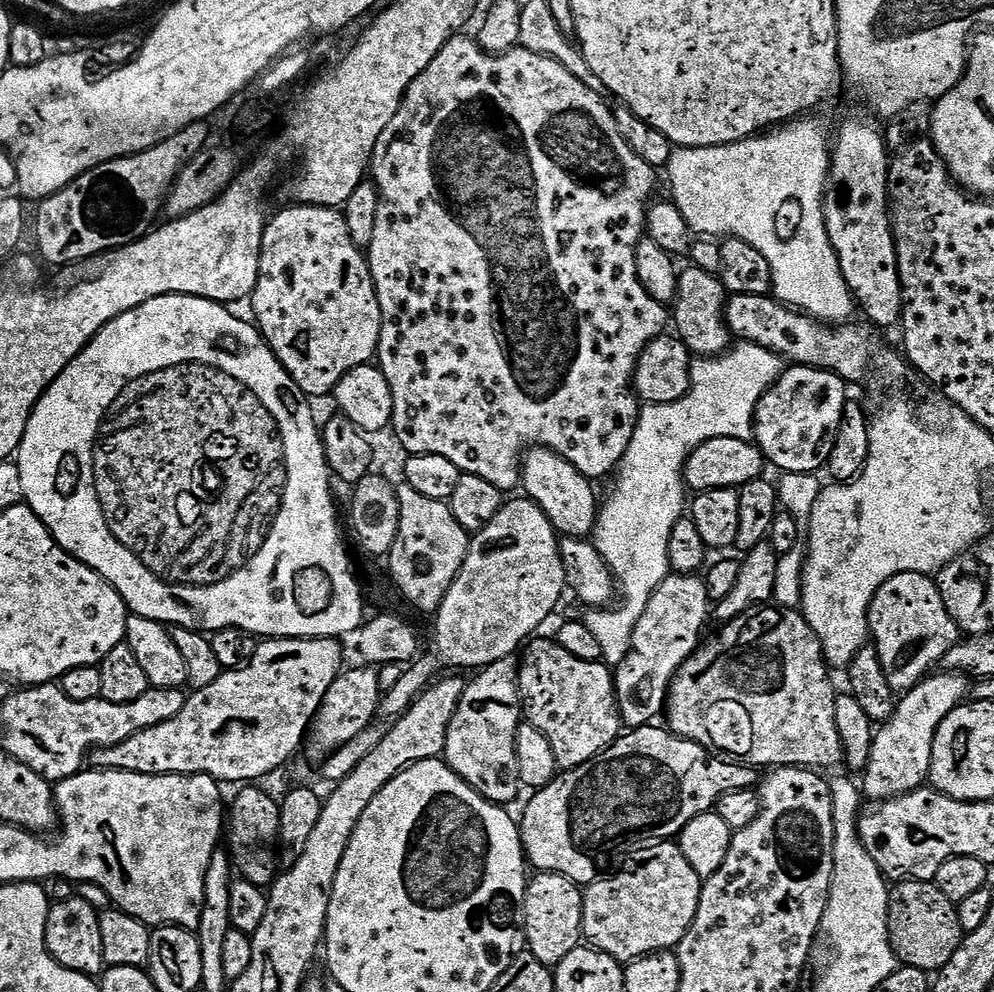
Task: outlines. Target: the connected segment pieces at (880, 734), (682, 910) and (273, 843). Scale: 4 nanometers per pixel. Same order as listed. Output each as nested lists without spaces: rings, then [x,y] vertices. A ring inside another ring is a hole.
[[[940,670],[925,676],[897,699],[894,714],[875,729],[872,737],[870,762],[862,773],[862,792],[867,799],[869,796],[872,802],[893,800],[929,783],[930,762],[938,726],[942,726],[942,722],[955,708],[965,703],[969,689],[969,677]]]
[[[656,842],[641,852],[644,853],[640,856],[640,864],[618,873],[617,876],[605,875],[603,878],[598,878],[583,889],[583,939],[599,952],[610,954],[610,958],[621,962],[637,960],[652,952],[675,949],[690,930],[700,901],[702,877],[696,873],[694,866],[690,866],[690,862],[686,862],[686,854],[682,854],[679,843]]]
[[[244,786],[226,808],[226,851],[232,857],[235,871],[243,879],[267,889],[278,875],[278,837],[280,834],[280,805],[277,797],[263,792],[260,786]]]

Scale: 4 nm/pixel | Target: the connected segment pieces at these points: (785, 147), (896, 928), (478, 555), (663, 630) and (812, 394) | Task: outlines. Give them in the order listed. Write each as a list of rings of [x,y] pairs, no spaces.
[[[788,122],[775,130],[765,131],[763,134],[757,134],[748,137],[746,140],[739,140],[733,144],[723,144],[722,146],[710,146],[709,148],[676,148],[670,154],[670,162],[666,169],[668,175],[668,184],[672,187],[670,199],[672,203],[678,206],[686,214],[700,212],[700,228],[705,237],[708,238],[727,238],[737,236],[742,242],[750,242],[754,250],[766,258],[772,271],[772,291],[771,295],[780,303],[788,305],[789,308],[795,308],[804,313],[805,316],[813,316],[816,320],[823,320],[833,326],[842,324],[853,319],[852,308],[854,312],[854,301],[852,291],[846,286],[846,278],[840,273],[840,263],[836,257],[834,246],[826,234],[824,226],[824,183],[828,180],[828,165],[830,163],[830,144],[824,141],[824,136],[816,128],[807,128],[804,122]]]
[[[901,880],[888,893],[888,937],[890,946],[897,961],[909,968],[920,968],[929,974],[939,973],[941,968],[954,958],[960,943],[964,941],[965,932],[958,922],[958,910],[956,905],[938,890],[938,886],[932,880]]]
[[[519,499],[505,502],[490,523],[471,537],[462,570],[454,578],[450,590],[446,590],[446,598],[442,598],[440,609],[434,614],[436,641],[428,653],[425,651],[415,663],[401,671],[405,672],[393,682],[389,692],[387,689],[386,694],[381,695],[378,713],[381,721],[392,722],[400,717],[413,700],[429,687],[430,681],[443,673],[440,672],[443,668],[479,670],[499,660],[515,657],[522,645],[539,633],[536,631],[551,618],[560,599],[566,596],[566,570],[560,557],[558,533],[550,518],[546,518],[544,511],[533,500]]]
[[[669,574],[658,590],[654,590],[642,618],[638,618],[634,626],[632,651],[614,668],[620,715],[629,729],[651,725],[652,716],[662,712],[662,705],[669,699],[676,671],[695,654],[702,643],[704,623],[708,616],[710,620],[710,601],[703,575]]]
[[[792,366],[781,371],[780,379],[769,388],[756,407],[756,423],[754,425],[754,443],[764,454],[765,461],[781,473],[809,472],[819,473],[830,458],[830,450],[834,450],[834,438],[838,434],[838,426],[842,422],[842,410],[846,403],[844,388],[846,382],[832,372],[823,368],[806,368]]]

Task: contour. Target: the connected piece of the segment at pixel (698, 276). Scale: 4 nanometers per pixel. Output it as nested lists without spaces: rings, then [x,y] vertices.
[[[685,267],[678,278],[676,299],[670,308],[670,320],[676,329],[675,335],[692,353],[693,357],[720,356],[727,352],[734,337],[728,330],[724,320],[726,293],[724,284],[715,272],[707,272],[701,268]]]

